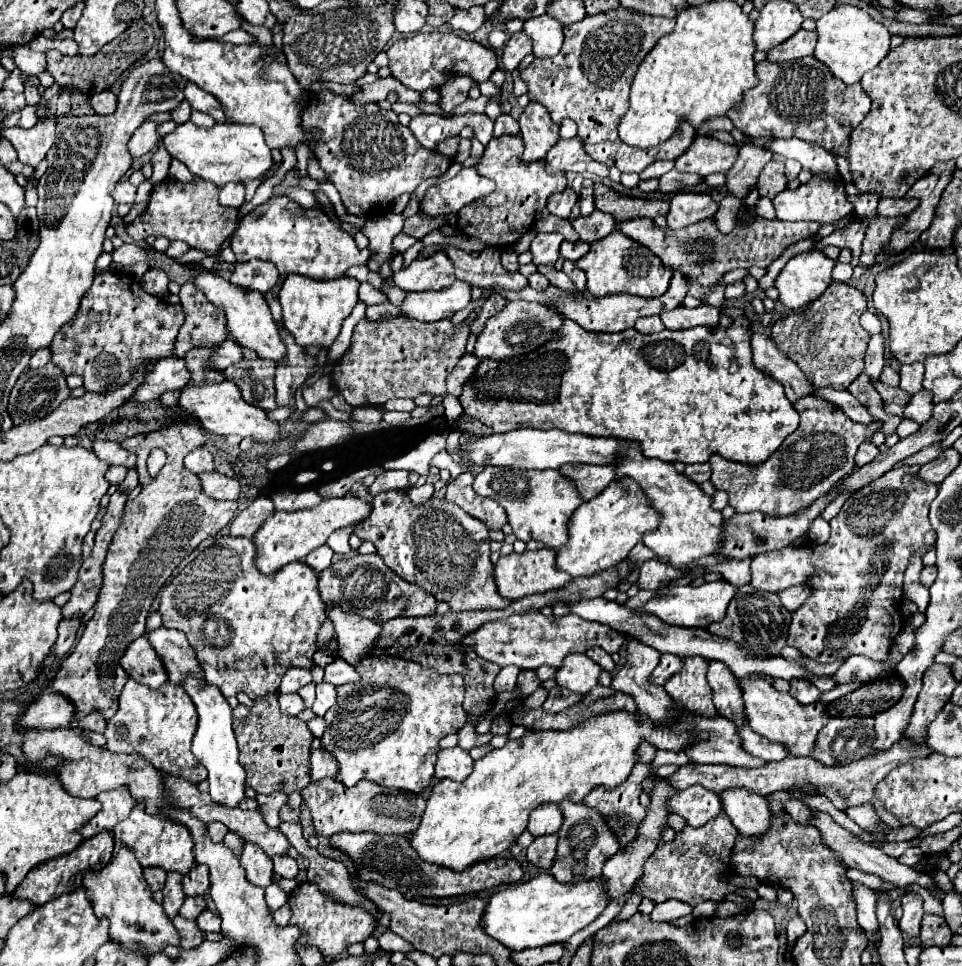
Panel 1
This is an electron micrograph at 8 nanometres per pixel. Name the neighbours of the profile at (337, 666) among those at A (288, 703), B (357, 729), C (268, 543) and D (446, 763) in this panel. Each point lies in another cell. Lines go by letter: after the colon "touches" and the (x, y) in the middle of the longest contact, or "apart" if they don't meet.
A: apart
B: touches (348, 682)
C: apart
D: apart

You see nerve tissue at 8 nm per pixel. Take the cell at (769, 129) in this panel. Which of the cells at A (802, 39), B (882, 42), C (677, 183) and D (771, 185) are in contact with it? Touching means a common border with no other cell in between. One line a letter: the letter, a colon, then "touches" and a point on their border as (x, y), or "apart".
A: touches (790, 59)
B: touches (832, 73)
C: apart
D: apart

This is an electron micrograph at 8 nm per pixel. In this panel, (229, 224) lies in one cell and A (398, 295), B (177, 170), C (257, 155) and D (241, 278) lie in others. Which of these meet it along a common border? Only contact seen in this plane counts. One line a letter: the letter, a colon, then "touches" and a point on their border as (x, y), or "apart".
A: apart
B: touches (184, 181)
C: touches (208, 181)
D: apart

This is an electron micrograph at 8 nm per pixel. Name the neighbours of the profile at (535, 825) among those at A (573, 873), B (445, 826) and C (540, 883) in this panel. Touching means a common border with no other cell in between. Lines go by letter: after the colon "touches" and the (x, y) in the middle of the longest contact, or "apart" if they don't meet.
A: touches (562, 816)
B: touches (536, 807)
C: apart

